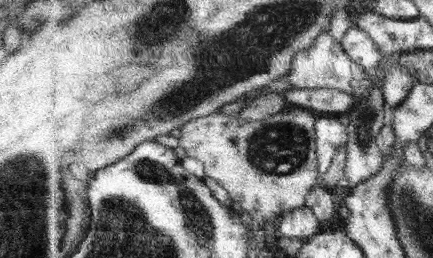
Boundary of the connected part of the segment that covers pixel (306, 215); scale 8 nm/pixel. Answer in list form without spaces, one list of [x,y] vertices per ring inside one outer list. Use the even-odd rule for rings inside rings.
[[[304,205],[302,208],[282,214],[276,223],[276,233],[278,236],[308,240],[320,232],[321,225],[321,220],[314,211]]]

